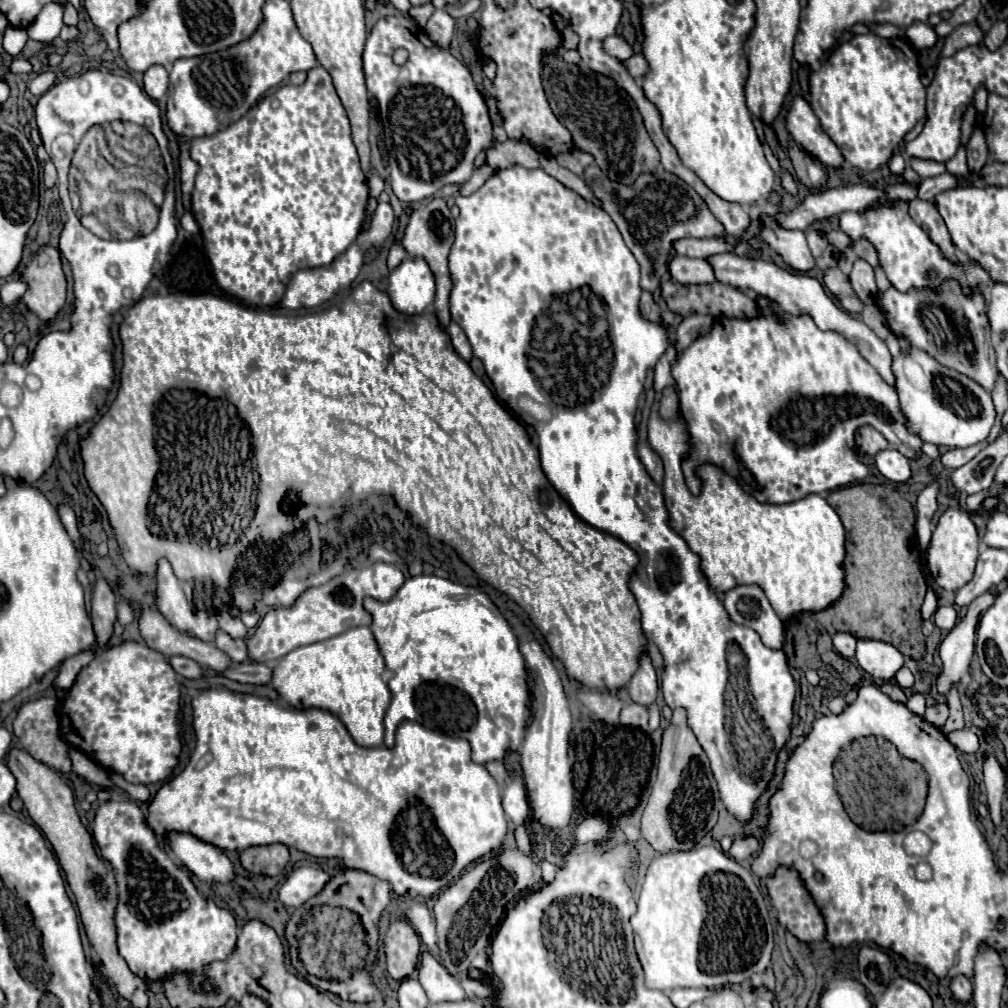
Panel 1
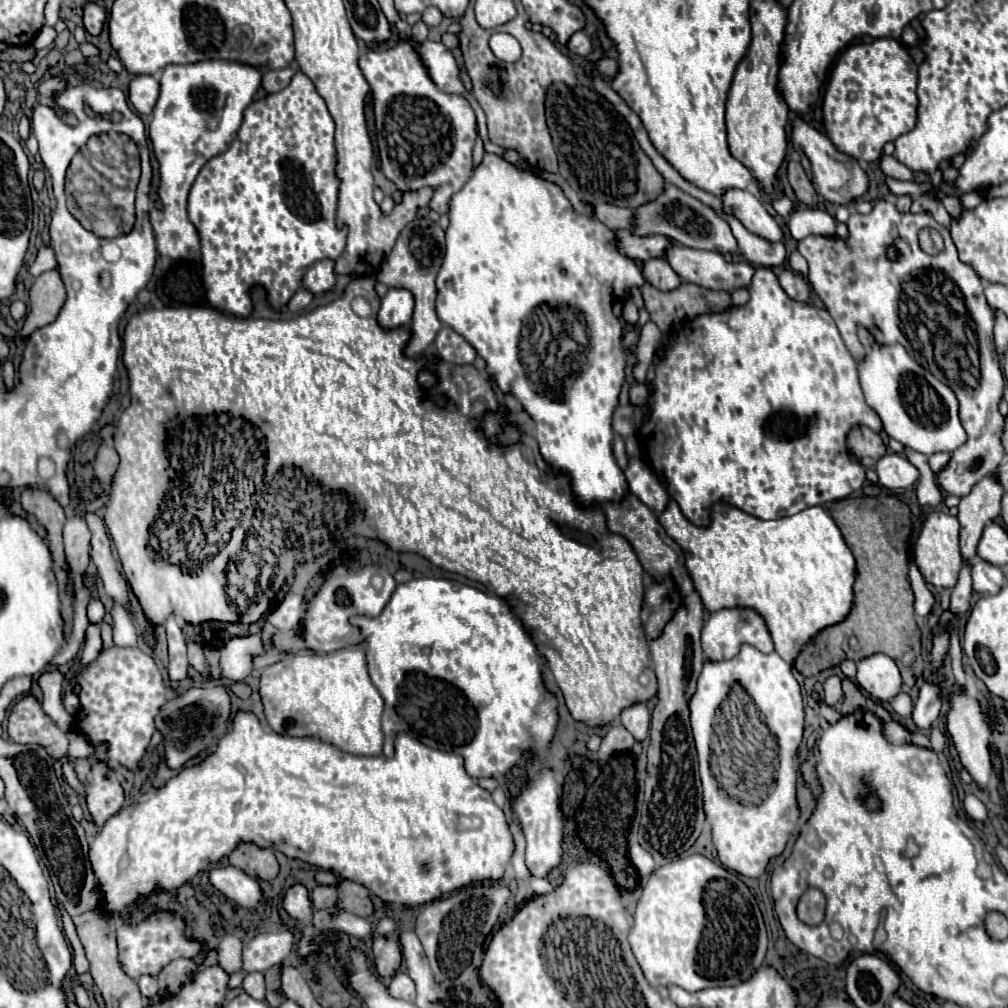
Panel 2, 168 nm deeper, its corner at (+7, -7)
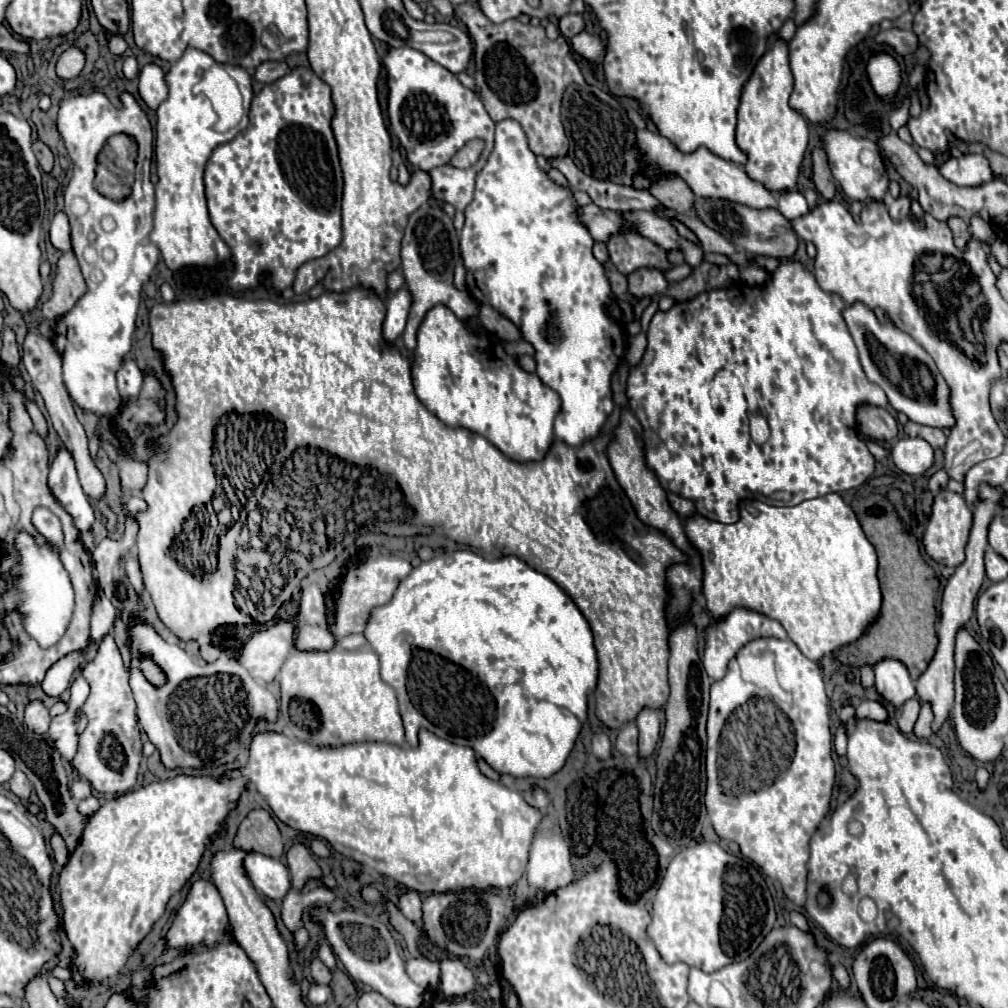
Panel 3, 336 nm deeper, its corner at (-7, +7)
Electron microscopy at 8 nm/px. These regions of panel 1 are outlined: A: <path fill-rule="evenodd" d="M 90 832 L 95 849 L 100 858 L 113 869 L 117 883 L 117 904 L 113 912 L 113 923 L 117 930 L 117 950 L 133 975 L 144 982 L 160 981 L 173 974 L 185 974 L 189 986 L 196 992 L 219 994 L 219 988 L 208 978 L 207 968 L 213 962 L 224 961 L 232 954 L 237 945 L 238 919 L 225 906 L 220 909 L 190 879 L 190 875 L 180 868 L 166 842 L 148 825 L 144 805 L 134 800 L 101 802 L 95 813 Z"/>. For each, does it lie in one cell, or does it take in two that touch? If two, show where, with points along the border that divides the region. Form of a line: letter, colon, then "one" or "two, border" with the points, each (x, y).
A: one

